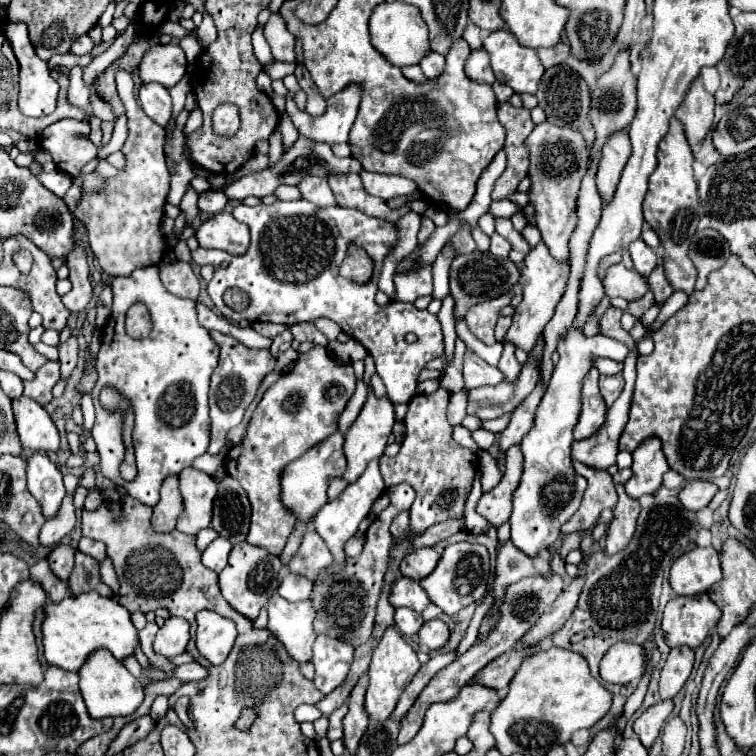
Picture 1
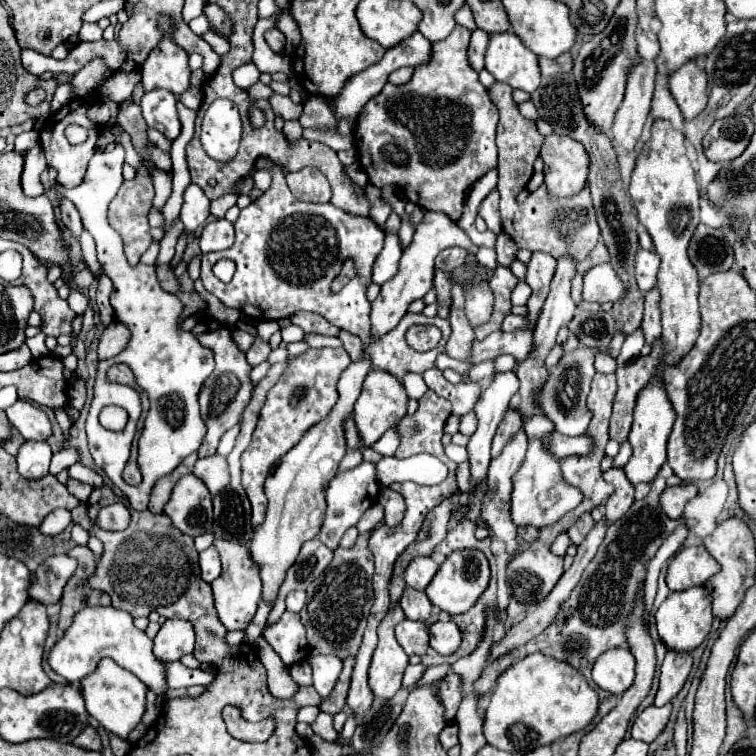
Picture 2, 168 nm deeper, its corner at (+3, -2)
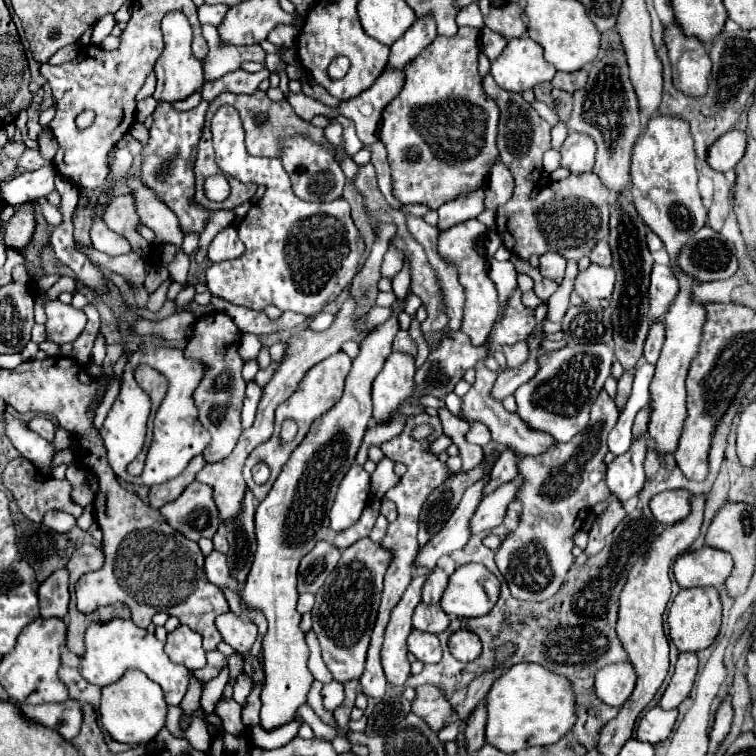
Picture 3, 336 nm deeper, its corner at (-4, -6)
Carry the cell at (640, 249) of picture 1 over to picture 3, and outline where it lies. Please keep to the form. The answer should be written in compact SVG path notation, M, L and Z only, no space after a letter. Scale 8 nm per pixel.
M656 263L652 269L650 291L648 291L648 301L650 301L648 317L652 321L662 319L668 313L678 291L680 291L680 283L678 283L678 277L674 275L672 267Z

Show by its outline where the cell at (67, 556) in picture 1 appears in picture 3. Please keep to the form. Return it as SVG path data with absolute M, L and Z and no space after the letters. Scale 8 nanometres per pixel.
M54 571L38 589L40 613L42 617L58 617L62 619L68 613L68 571Z

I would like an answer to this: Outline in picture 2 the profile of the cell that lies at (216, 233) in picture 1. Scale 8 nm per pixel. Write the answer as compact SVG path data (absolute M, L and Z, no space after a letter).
M213 219L203 227L199 237L199 245L203 253L229 249L233 241L235 241L235 229L233 223L229 223L227 219Z

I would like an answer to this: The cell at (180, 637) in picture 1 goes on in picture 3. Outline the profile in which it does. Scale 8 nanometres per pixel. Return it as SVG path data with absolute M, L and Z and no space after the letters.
M180 625L166 639L166 655L190 671L196 671L206 665L206 653L202 649L202 639L188 625Z

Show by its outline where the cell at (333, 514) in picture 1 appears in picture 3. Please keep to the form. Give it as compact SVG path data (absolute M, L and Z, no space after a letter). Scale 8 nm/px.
M354 463L340 483L334 505L330 509L332 531L342 531L358 521L362 509L370 501L370 475Z

